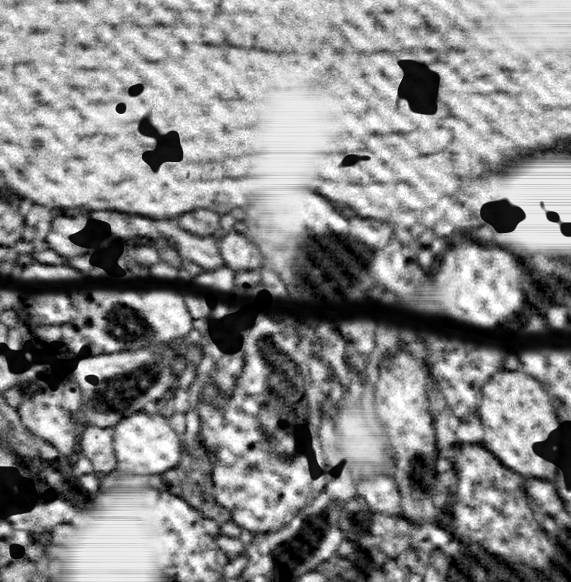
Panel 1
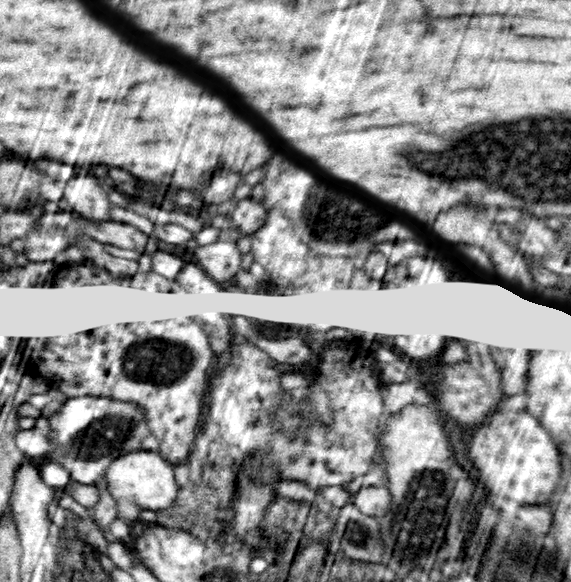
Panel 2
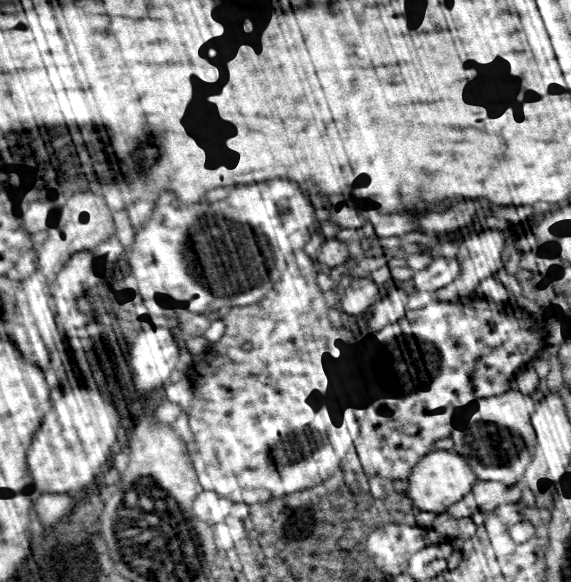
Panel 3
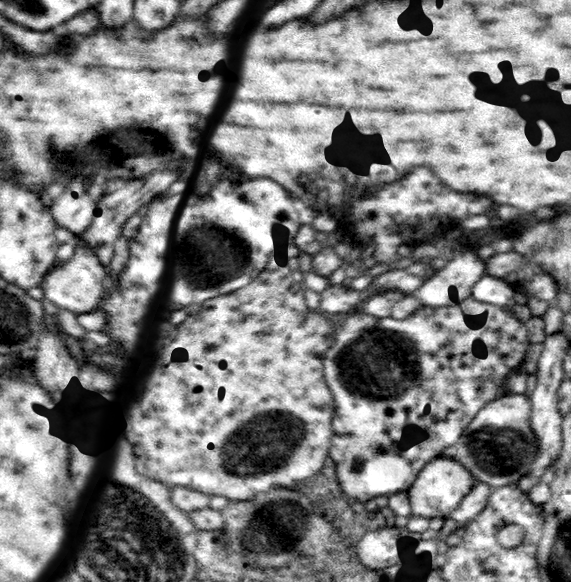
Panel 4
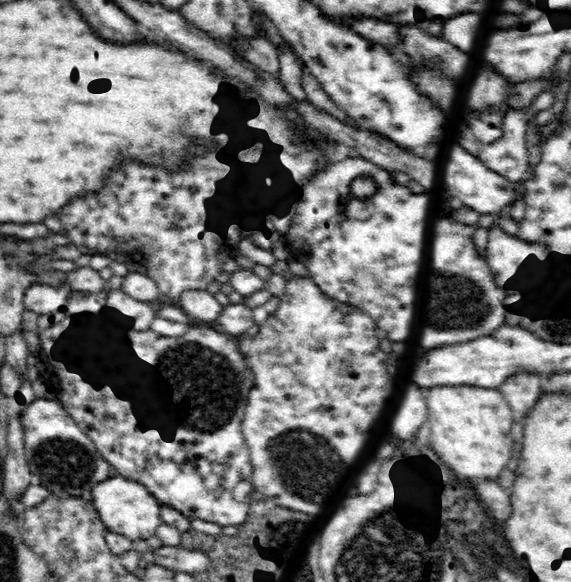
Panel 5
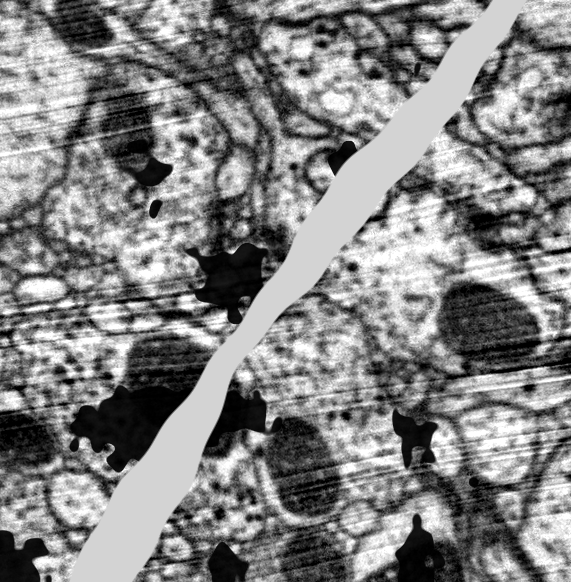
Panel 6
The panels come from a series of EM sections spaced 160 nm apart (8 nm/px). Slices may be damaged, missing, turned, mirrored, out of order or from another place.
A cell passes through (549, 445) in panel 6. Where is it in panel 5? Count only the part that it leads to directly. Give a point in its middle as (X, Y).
(523, 391)

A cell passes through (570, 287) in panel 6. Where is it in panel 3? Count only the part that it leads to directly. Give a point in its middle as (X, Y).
(69, 281)

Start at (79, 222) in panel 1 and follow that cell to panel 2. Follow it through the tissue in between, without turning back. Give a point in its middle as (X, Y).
(84, 195)

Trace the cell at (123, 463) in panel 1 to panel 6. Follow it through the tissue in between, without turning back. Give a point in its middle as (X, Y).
(78, 499)

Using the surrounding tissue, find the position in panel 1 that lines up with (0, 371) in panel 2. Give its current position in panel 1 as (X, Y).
(0, 334)

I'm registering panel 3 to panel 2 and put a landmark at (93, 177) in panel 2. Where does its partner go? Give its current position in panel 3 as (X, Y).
(489, 210)

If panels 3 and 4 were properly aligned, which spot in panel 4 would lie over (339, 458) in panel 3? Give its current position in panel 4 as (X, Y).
(322, 451)

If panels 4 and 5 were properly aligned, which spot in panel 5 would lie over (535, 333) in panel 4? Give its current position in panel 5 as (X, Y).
(36, 337)

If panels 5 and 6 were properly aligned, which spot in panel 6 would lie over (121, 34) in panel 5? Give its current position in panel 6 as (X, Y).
(99, 20)

